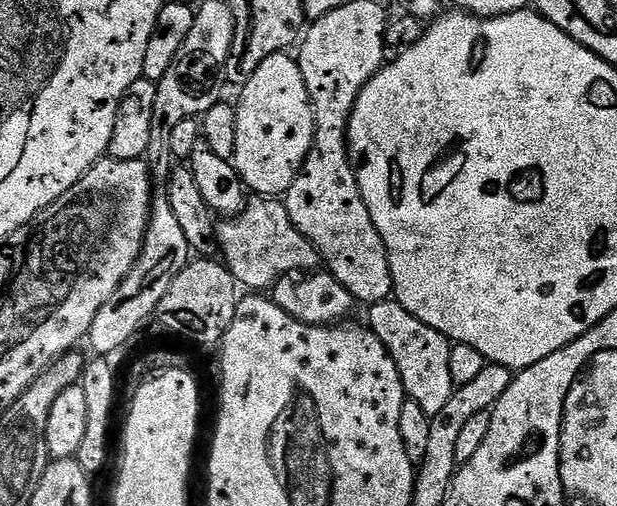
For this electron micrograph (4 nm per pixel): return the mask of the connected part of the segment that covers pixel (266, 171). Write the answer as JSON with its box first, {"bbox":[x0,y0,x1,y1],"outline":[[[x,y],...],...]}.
{"bbox":[233,51,315,198],"outline":[[[284,51],[277,55],[269,55],[257,71],[242,86],[243,93],[237,100],[237,151],[233,162],[235,170],[241,175],[244,186],[252,194],[260,197],[278,198],[286,194],[287,189],[303,172],[303,164],[311,150],[315,134],[315,116],[311,106],[311,96],[305,87],[305,79],[301,75],[298,60],[290,52]]]}

